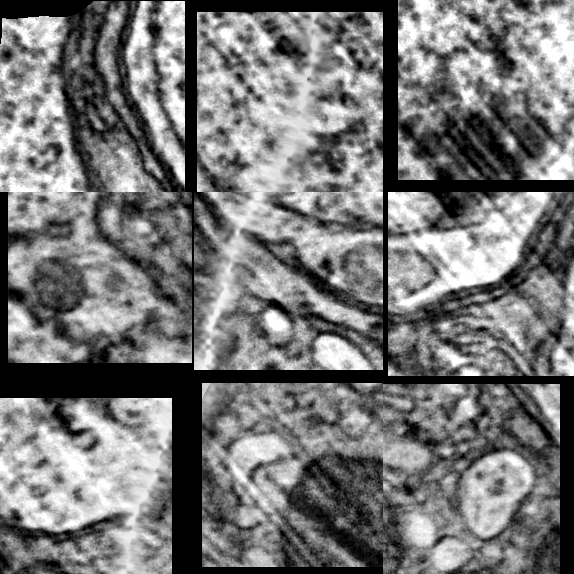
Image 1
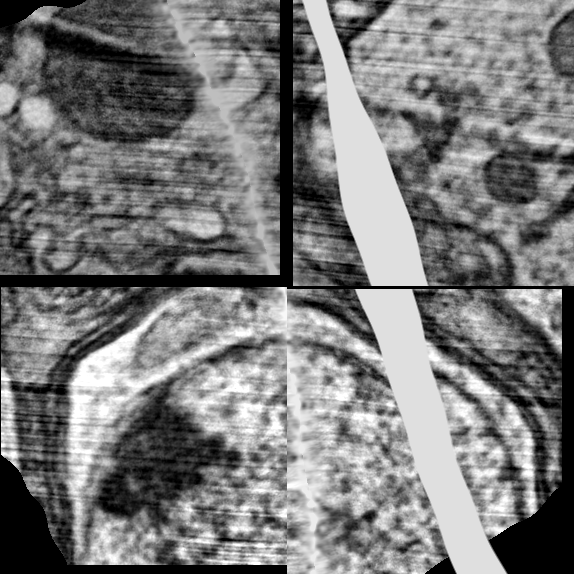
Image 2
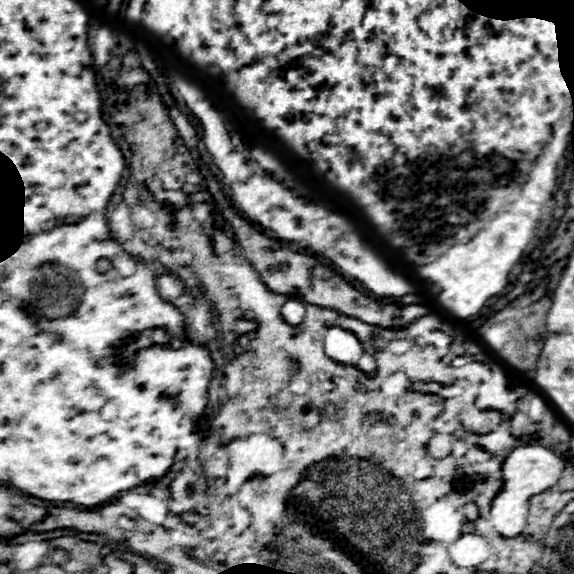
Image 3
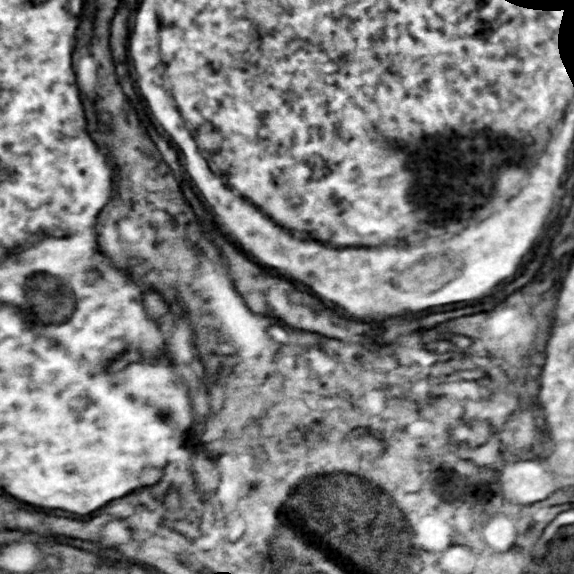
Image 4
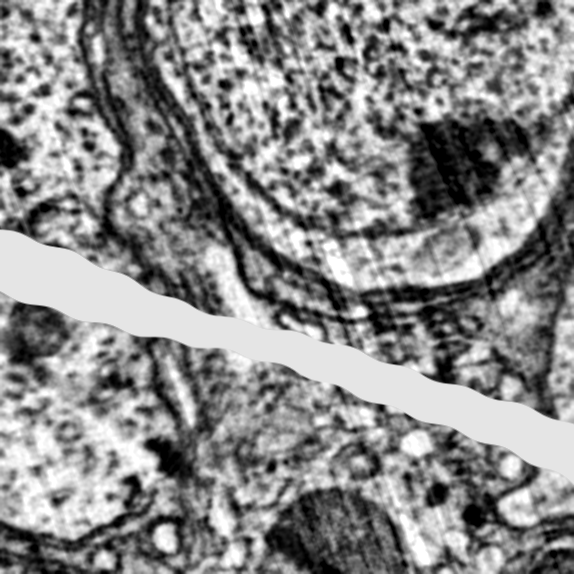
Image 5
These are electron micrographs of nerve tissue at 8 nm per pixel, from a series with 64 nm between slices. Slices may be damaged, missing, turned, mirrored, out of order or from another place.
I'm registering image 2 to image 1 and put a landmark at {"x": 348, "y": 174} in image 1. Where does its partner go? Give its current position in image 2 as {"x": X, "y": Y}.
{"x": 275, "y": 417}

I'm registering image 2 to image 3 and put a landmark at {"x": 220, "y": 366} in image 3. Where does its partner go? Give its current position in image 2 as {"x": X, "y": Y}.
{"x": 307, "y": 165}

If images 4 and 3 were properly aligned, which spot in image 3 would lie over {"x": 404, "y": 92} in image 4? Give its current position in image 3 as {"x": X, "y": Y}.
{"x": 386, "y": 115}

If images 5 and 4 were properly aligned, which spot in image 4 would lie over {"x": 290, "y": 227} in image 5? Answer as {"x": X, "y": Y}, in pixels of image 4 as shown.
{"x": 285, "y": 239}

